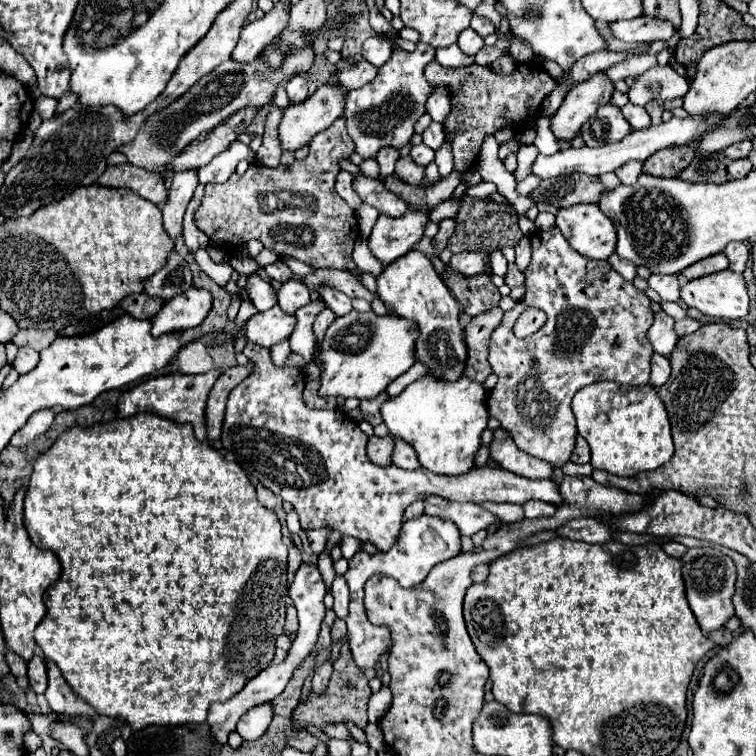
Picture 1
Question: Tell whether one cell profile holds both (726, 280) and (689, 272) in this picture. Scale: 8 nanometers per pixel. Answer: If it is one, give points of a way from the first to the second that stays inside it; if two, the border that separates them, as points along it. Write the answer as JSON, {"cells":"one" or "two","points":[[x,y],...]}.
{"cells":"two","points":[[689,280],[699,279],[704,275],[710,275],[710,273],[717,273],[718,271],[724,271],[724,269],[729,268]]}

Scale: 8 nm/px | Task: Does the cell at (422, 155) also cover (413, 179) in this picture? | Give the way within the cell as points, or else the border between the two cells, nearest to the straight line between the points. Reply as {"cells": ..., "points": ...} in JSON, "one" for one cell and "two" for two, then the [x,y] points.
{"cells":"two","points":[[407,152],[409,156],[416,163],[418,163],[418,165],[423,165],[425,168]]}

